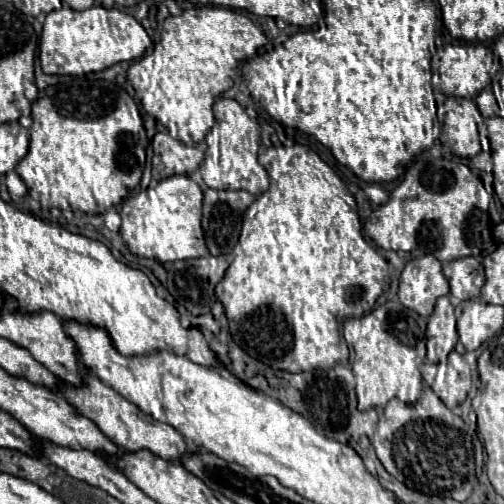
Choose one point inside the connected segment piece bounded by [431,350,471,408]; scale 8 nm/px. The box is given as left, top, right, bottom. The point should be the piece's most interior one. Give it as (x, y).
(453, 390)

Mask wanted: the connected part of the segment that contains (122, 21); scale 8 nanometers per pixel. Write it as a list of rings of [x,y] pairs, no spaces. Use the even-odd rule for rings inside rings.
[[[69,6],[49,12],[43,24],[39,60],[45,74],[75,74],[101,72],[117,62],[135,60],[145,54],[151,46],[151,38],[145,28],[129,14],[121,10],[107,10],[103,6],[93,6],[83,12]],[[111,14],[111,24],[109,24]]]

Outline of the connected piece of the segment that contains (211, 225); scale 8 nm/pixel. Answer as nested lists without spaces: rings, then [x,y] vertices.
[[[207,188],[203,194],[203,232],[207,248],[213,256],[227,256],[237,244],[247,202],[241,190],[217,192]]]

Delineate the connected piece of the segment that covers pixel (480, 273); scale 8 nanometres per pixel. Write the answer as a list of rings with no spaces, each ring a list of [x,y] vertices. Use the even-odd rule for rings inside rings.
[[[473,256],[443,262],[443,274],[449,280],[451,294],[459,300],[477,298],[485,282],[484,268]]]

